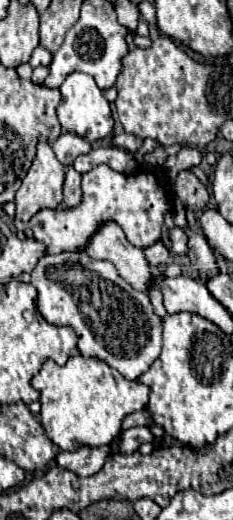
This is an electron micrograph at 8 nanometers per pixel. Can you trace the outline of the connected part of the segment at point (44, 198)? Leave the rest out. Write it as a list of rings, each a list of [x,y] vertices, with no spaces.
[[[39,141],[37,157],[23,179],[17,195],[17,219],[27,223],[41,209],[57,209],[61,205],[61,189],[67,165],[63,165],[47,141]]]

